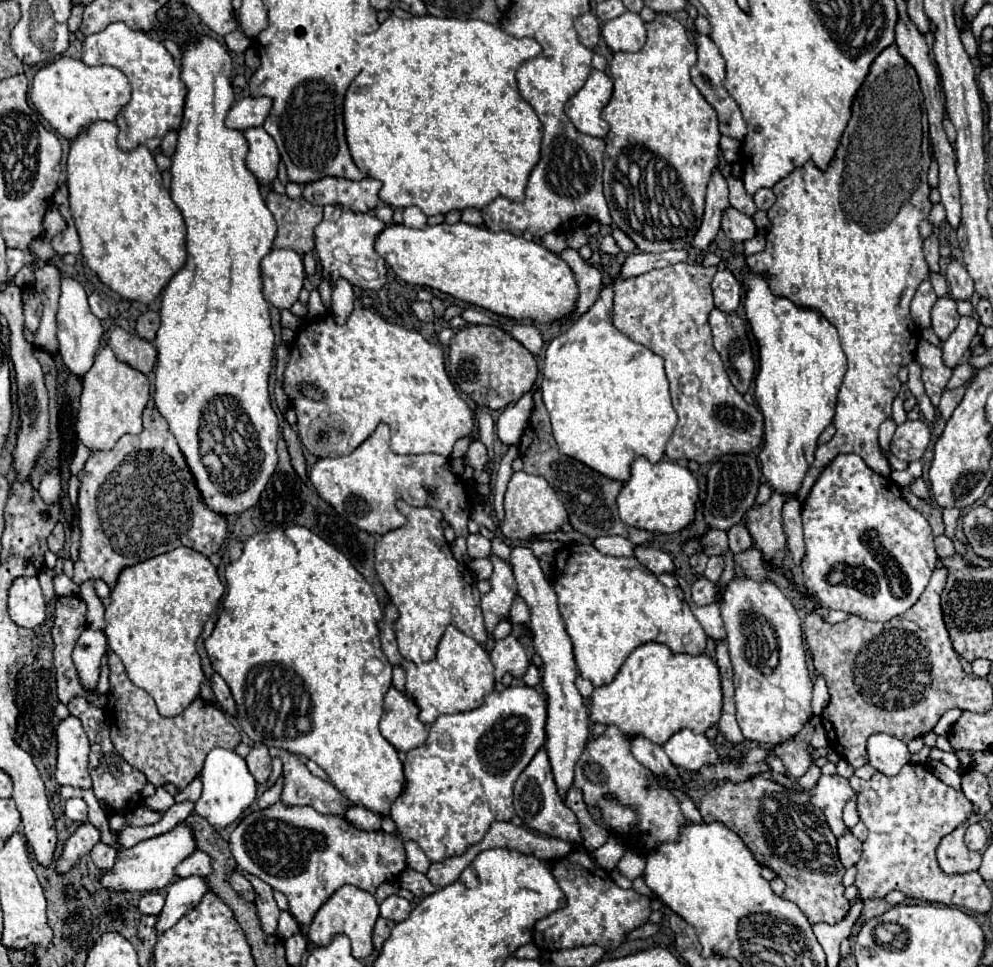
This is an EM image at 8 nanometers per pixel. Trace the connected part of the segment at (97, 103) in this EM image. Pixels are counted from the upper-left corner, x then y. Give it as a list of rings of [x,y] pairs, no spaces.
[[[61,57],[45,65],[35,75],[29,95],[43,119],[65,139],[73,141],[81,135],[83,129],[97,121],[115,121],[115,117],[131,99],[131,87],[127,77],[115,67],[87,67],[83,61]]]

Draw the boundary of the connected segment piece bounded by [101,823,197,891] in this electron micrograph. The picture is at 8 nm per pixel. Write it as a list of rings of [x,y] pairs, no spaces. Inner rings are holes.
[[[179,823],[169,833],[163,833],[153,839],[145,839],[131,849],[119,851],[115,867],[111,871],[103,873],[101,883],[107,889],[115,889],[115,891],[161,891],[177,879],[175,867],[179,863],[183,863],[193,851],[197,851],[193,827],[187,823]]]

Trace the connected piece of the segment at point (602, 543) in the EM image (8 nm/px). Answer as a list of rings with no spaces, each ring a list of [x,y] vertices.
[[[597,537],[593,539],[593,547],[603,555],[615,555],[615,557],[633,555],[633,543],[629,543],[629,539],[625,537]]]

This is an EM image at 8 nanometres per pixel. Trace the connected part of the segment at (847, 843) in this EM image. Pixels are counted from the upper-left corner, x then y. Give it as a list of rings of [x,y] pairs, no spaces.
[[[847,831],[837,839],[837,851],[843,867],[853,867],[861,859],[861,841],[851,831]]]

